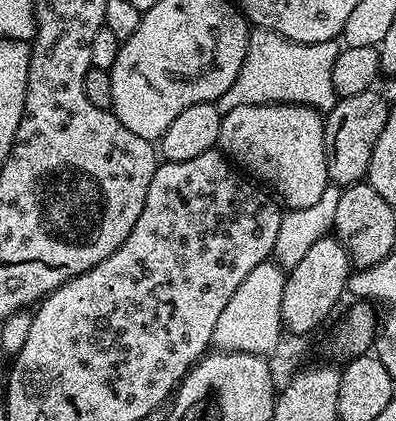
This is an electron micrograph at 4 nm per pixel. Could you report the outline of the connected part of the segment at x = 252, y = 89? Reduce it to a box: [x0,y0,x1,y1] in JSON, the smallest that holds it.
[214,29,338,116]

